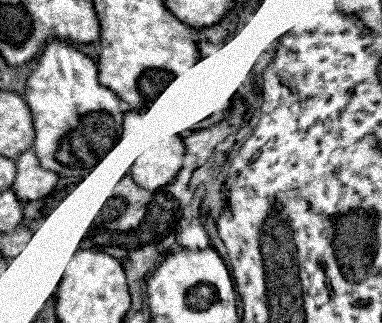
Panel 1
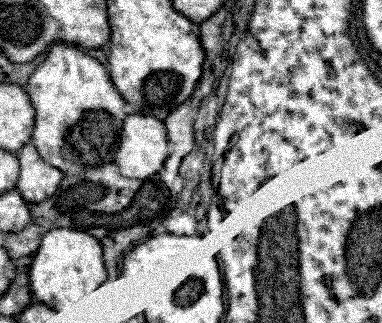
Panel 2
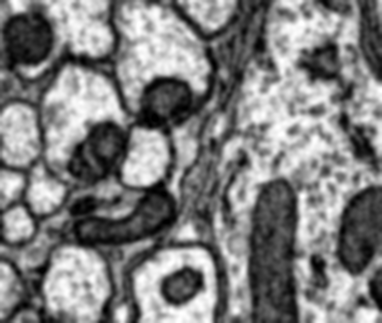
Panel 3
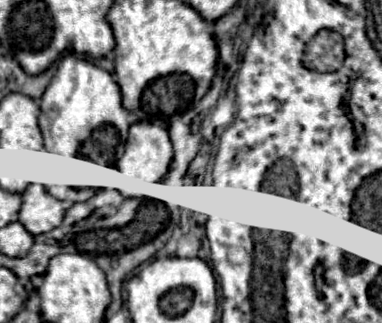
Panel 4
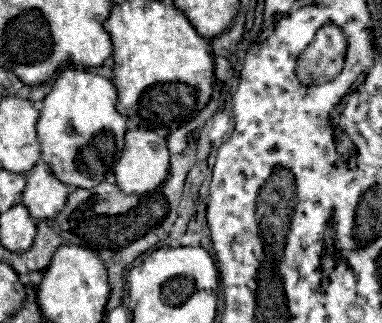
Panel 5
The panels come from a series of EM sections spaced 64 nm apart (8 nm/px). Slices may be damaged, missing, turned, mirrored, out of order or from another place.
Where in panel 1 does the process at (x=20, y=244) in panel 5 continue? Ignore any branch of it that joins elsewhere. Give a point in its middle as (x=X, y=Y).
(x=5, y=213)

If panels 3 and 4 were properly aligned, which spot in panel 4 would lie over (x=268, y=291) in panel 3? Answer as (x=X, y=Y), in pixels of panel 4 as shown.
(x=265, y=304)

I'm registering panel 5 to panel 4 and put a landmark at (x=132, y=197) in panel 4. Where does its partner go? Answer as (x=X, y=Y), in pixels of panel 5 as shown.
(x=133, y=191)

